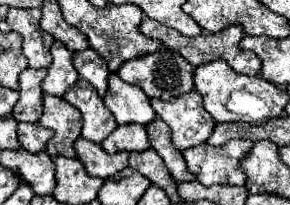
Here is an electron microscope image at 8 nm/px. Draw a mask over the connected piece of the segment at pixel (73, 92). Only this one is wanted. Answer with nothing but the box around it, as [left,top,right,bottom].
[63,80,115,142]

